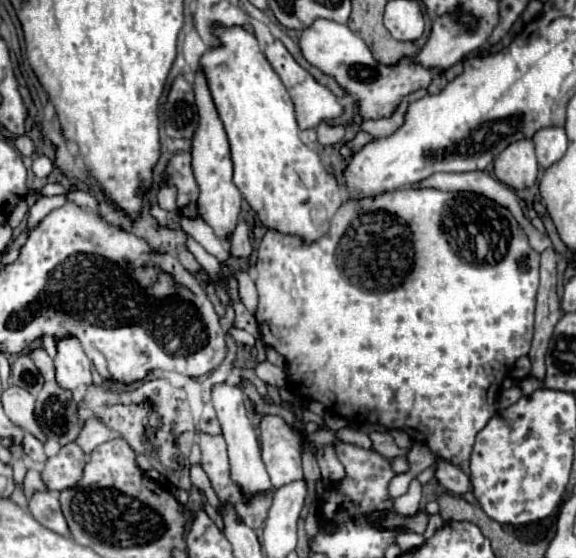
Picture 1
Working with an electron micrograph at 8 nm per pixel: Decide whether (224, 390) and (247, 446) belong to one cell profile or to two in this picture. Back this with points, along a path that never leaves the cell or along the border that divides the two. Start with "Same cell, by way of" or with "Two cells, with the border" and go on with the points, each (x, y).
Same cell, by way of (235, 418)

